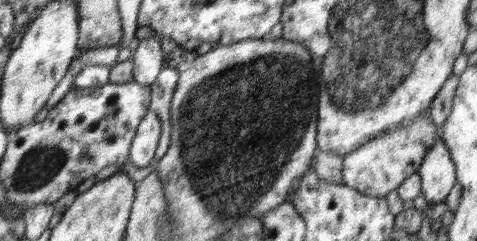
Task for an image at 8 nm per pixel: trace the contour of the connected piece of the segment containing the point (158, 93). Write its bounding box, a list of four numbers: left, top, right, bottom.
[148,65,179,167]

